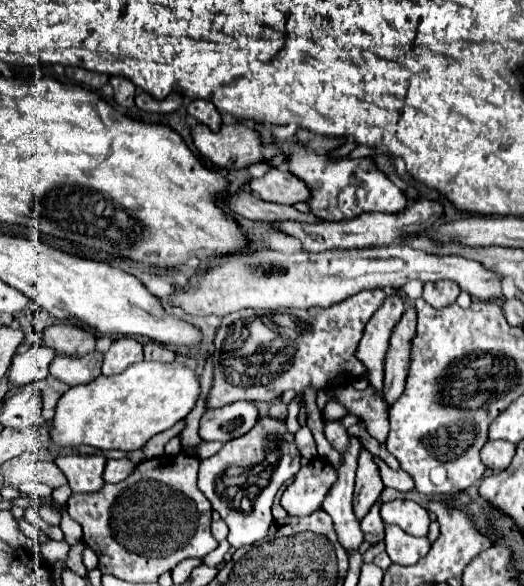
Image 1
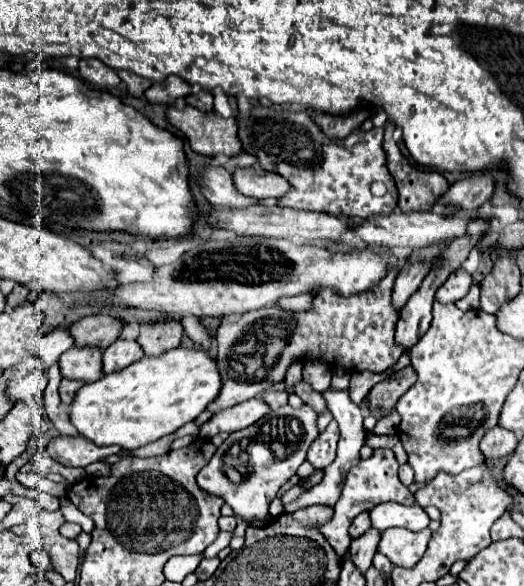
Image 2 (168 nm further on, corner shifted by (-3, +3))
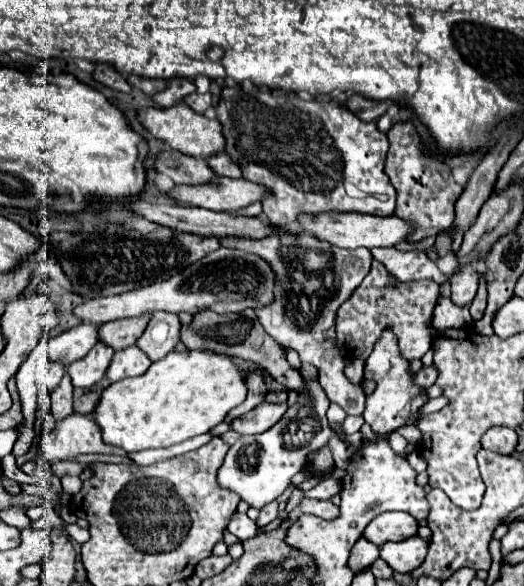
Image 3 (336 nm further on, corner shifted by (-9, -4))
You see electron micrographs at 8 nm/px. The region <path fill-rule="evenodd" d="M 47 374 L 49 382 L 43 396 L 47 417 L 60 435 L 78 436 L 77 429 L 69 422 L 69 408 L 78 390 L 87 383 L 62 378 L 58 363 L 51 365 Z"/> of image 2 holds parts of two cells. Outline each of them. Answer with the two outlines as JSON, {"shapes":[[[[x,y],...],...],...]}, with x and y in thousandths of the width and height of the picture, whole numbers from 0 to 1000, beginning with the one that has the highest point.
{"shapes":[[[[113,621],[97,623],[90,633],[92,657],[84,671],[86,703],[90,712],[99,720],[103,729],[120,744],[149,744],[147,732],[132,720],[132,698],[116,696],[116,679],[113,674],[113,662],[118,650],[118,638],[115,635]]],[[[118,645],[113,674],[116,679],[116,696],[132,698],[141,683],[141,676],[156,662],[156,659],[166,657],[164,652],[147,650],[147,648],[130,648],[126,645]]]]}

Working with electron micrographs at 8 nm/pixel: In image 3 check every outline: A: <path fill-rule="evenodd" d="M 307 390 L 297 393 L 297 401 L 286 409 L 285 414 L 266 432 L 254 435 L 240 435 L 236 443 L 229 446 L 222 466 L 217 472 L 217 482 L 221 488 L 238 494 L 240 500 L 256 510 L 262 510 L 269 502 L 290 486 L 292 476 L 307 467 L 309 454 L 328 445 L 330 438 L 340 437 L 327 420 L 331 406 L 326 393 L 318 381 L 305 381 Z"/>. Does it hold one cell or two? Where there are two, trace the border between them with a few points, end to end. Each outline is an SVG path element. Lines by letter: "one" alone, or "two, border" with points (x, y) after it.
A: one

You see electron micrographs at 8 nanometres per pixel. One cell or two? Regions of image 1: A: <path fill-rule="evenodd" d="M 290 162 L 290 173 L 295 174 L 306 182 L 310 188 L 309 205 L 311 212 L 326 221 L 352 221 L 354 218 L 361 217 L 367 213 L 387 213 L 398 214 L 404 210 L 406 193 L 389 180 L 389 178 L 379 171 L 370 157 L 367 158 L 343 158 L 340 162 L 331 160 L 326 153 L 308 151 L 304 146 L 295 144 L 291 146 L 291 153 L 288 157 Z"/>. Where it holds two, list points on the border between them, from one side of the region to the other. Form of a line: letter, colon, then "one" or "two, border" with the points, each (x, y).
A: one

